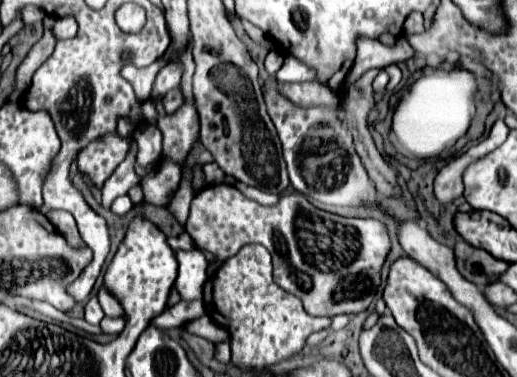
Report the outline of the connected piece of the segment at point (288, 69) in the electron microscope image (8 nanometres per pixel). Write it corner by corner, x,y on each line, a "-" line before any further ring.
286,56
282,68
276,72
276,78
280,82
312,82
316,80
316,72
312,72
306,64
300,64
300,60
294,60
294,56

